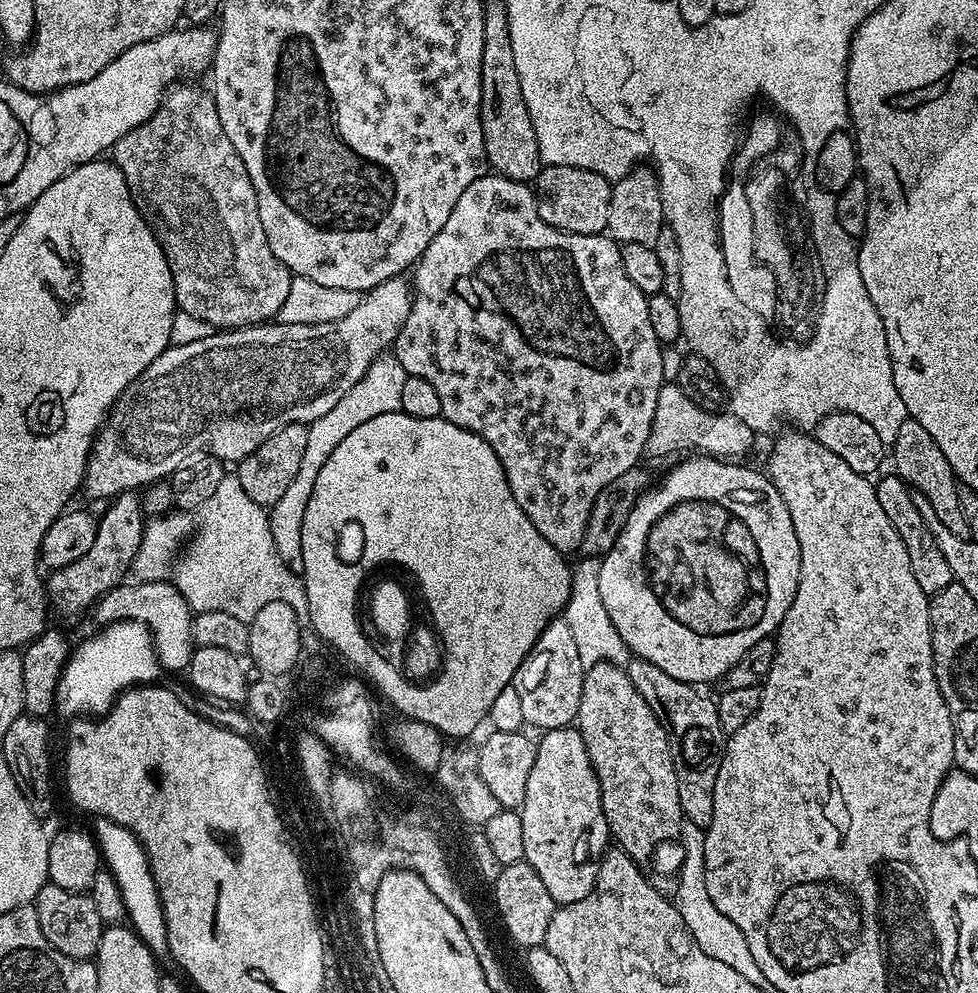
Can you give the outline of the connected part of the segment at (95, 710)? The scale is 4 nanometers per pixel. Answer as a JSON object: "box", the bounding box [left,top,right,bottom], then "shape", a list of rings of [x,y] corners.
{"box":[55,620,162,718],"shape":[[[120,620],[98,631],[69,653],[56,687],[55,711],[58,714],[65,713],[68,718],[104,715],[124,691],[153,683],[162,673],[155,641],[144,624],[136,620]]]}

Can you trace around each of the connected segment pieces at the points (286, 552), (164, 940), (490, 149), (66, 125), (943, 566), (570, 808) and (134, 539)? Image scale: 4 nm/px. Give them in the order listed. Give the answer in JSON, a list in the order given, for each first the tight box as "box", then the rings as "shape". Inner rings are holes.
[{"box":[270,358,406,562],"shape":[[[381,358],[372,364],[362,379],[342,397],[338,406],[333,406],[326,414],[322,414],[322,418],[318,418],[314,423],[308,425],[306,454],[302,458],[302,466],[298,468],[298,474],[294,476],[294,482],[290,484],[286,494],[270,508],[273,538],[281,556],[287,562],[296,562],[300,559],[304,511],[310,502],[314,482],[318,482],[318,470],[322,470],[322,466],[326,466],[330,454],[334,454],[334,449],[338,447],[338,442],[342,442],[342,438],[346,438],[346,434],[358,430],[358,426],[362,426],[362,422],[370,422],[370,418],[378,418],[378,414],[400,411],[406,373],[401,364],[395,362],[387,364],[386,360]]]},{"box":[92,817,168,955],"shape":[[[97,817],[93,823],[92,832],[97,847],[107,869],[117,882],[133,931],[147,944],[153,955],[165,955],[168,952],[168,932],[165,930],[164,910],[146,851],[128,828],[104,817]]]},{"box":[480,3,542,182],"shape":[[[499,3],[484,4],[482,22],[482,98],[480,121],[484,135],[484,154],[493,173],[509,176],[521,182],[535,181],[542,161],[538,150],[538,138],[522,98],[522,82],[518,82],[518,70],[514,66],[514,50],[510,47],[508,15]]]},{"box":[2,26,218,214],"shape":[[[188,26],[185,32],[169,30],[163,36],[156,36],[152,40],[130,46],[130,50],[118,54],[118,58],[111,60],[93,80],[87,80],[81,84],[70,84],[64,88],[61,96],[56,96],[56,100],[52,100],[52,111],[58,113],[56,138],[44,145],[44,152],[40,152],[40,156],[32,156],[32,160],[23,164],[20,175],[11,177],[8,180],[9,184],[4,188],[2,199],[10,206],[11,211],[14,210],[17,214],[23,213],[31,208],[34,201],[47,190],[44,186],[44,156],[56,156],[56,164],[48,164],[48,168],[56,168],[56,177],[60,180],[78,165],[97,159],[102,153],[111,149],[118,138],[122,138],[130,130],[134,130],[142,122],[150,119],[159,108],[164,93],[168,91],[173,82],[179,81],[176,79],[187,68],[202,68],[207,63],[208,66],[216,51],[218,39],[217,33],[213,29],[211,32],[210,28],[208,26]]]},{"box":[875,474,954,597],"shape":[[[895,474],[883,476],[881,475],[875,481],[878,503],[882,505],[886,518],[890,518],[890,526],[894,526],[898,538],[902,538],[902,546],[906,546],[906,554],[910,554],[910,570],[914,570],[914,579],[917,580],[918,586],[922,586],[922,590],[928,597],[934,597],[942,590],[946,590],[946,586],[954,583],[950,566],[946,562],[942,550],[938,550],[938,542],[928,528],[926,516],[920,513],[921,505],[919,503],[916,505],[912,501],[913,493],[910,491],[909,485]]]},{"box":[519,726,596,906],"shape":[[[572,726],[553,728],[545,731],[540,745],[535,745],[536,757],[532,763],[524,793],[528,795],[528,812],[519,809],[522,818],[522,842],[524,843],[524,860],[542,878],[542,886],[556,900],[557,905],[565,906],[586,899],[588,884],[583,884],[575,865],[572,865],[572,844],[576,844],[576,836],[580,836],[580,828],[584,824],[596,824],[596,784],[592,784],[592,776],[588,776],[588,764],[584,764],[584,754],[580,752],[580,740],[572,736]],[[532,816],[536,816],[536,828],[528,828],[532,824]]]},{"box":[47,491,146,616],"shape":[[[135,491],[121,492],[108,506],[104,520],[102,516],[99,521],[94,546],[90,546],[90,550],[86,550],[82,558],[70,562],[65,568],[55,569],[49,575],[52,577],[47,577],[47,599],[51,607],[55,611],[57,608],[64,616],[76,616],[79,612],[86,611],[88,607],[89,611],[100,597],[123,581],[120,579],[124,575],[129,575],[135,555],[138,554],[146,523],[146,512],[142,507],[141,497]]]}]

